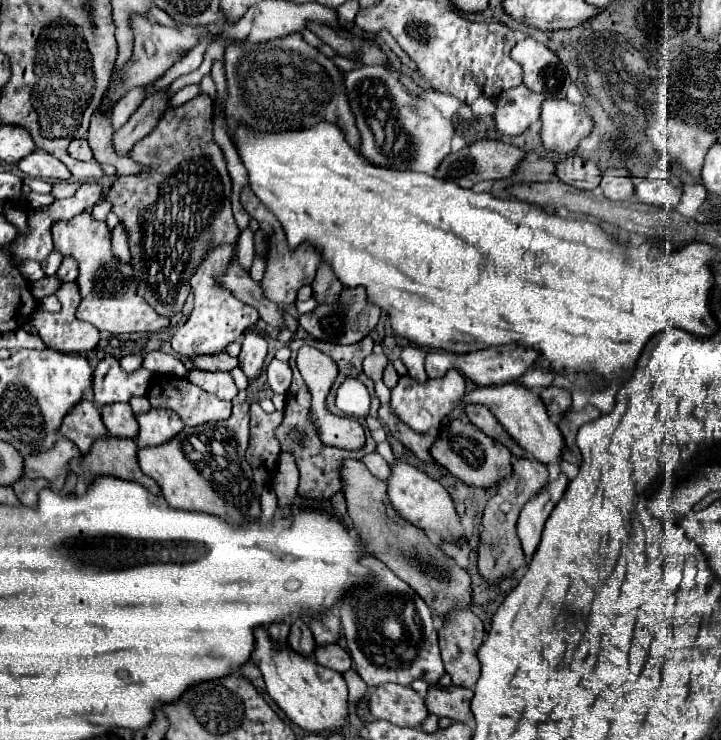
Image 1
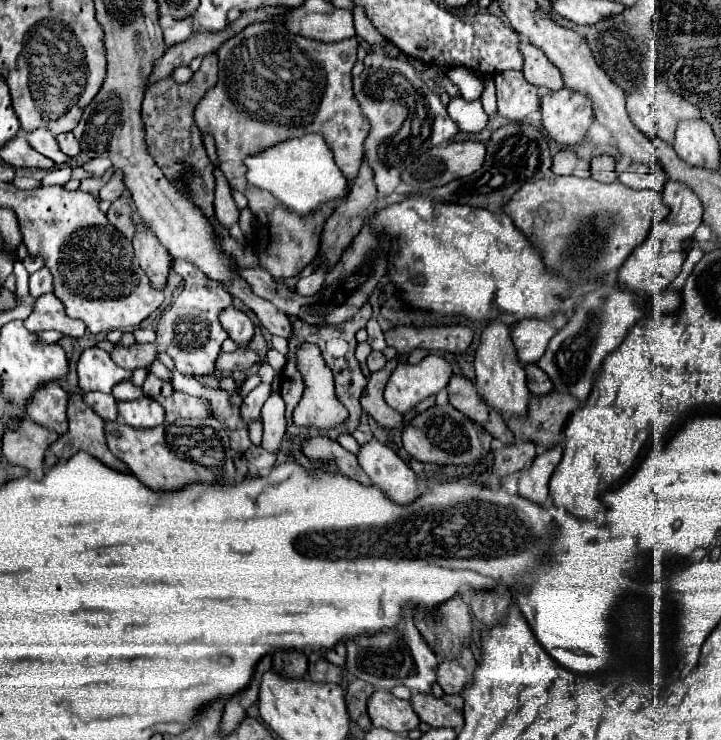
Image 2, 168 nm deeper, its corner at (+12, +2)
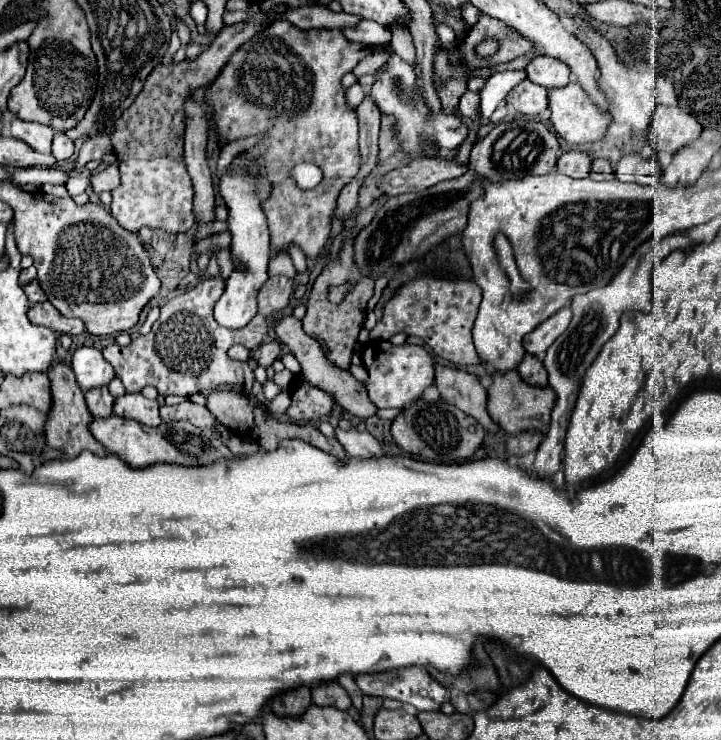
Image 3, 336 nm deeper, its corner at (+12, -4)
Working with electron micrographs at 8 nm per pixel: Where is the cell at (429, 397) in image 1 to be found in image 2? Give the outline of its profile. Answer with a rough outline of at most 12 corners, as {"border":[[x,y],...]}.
{"border":[[442,356],[396,366],[384,400],[406,414],[452,378]]}

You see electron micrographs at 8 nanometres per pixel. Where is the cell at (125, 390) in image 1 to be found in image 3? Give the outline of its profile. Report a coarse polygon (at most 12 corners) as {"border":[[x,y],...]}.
{"border":[[74,350],[72,370],[84,392],[106,386],[114,368],[102,352]]}

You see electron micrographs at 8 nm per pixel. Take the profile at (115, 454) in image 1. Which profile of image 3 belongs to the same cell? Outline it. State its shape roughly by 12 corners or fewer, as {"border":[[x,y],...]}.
{"border":[[72,368],[48,370],[52,408],[46,444],[76,458],[82,450],[106,456],[88,430],[86,408]]}

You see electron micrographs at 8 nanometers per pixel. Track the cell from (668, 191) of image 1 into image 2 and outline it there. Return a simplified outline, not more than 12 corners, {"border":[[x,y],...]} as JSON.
{"border":[[638,164],[630,166],[632,172],[618,176],[622,184],[634,190],[662,192],[666,174],[658,168],[652,174]]}

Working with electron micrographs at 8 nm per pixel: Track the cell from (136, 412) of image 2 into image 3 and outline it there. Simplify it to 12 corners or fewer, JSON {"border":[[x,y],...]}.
{"border":[[142,394],[114,400],[114,414],[160,426],[158,402]]}

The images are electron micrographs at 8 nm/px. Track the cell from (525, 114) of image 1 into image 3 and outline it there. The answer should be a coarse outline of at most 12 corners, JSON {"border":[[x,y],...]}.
{"border":[[528,78],[514,86],[506,104],[536,116],[548,108],[548,90]]}

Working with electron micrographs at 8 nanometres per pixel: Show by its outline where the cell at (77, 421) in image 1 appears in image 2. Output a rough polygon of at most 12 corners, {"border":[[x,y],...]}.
{"border":[[46,384],[32,398],[28,416],[64,434],[68,392]]}

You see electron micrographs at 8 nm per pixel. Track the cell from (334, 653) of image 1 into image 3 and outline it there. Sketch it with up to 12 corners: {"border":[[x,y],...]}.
{"border":[[338,682],[312,688],[316,706],[344,712],[350,696]]}

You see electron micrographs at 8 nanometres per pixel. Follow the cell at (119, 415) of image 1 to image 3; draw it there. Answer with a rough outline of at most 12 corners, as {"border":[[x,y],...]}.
{"border":[[108,386],[86,392],[92,416],[108,418],[114,398]]}

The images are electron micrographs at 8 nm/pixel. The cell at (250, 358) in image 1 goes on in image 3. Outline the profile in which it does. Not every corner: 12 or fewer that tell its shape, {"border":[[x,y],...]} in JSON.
{"border":[[232,162],[218,188],[238,268],[216,302],[220,326],[254,318],[268,280],[262,202],[272,182]]}

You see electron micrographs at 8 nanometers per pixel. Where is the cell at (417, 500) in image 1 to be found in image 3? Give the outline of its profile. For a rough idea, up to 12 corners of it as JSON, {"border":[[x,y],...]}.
{"border":[[336,428],[348,456],[382,456],[370,432]]}

